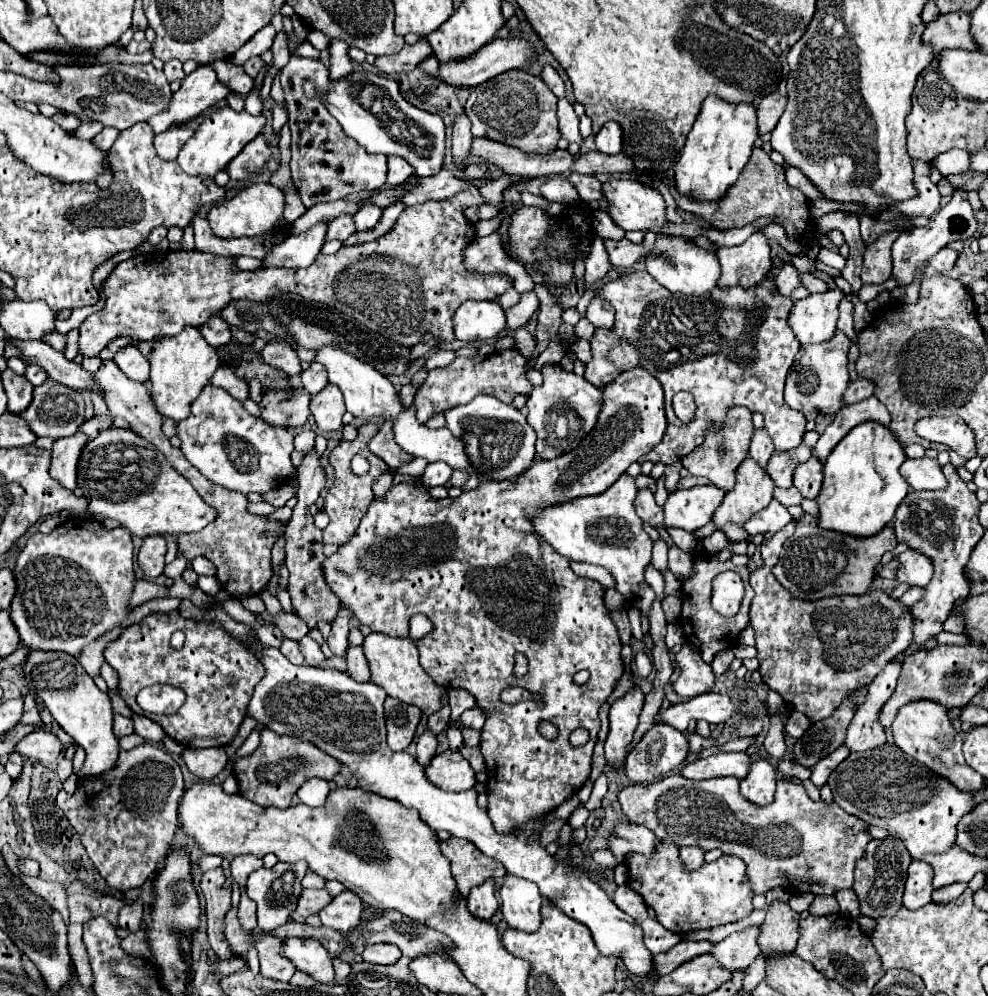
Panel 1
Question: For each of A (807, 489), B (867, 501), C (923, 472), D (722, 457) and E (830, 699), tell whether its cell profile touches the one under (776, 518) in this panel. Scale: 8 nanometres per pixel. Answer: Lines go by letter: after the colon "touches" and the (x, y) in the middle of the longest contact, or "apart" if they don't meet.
A: apart
B: apart
C: apart
D: apart
E: touches (779, 531)

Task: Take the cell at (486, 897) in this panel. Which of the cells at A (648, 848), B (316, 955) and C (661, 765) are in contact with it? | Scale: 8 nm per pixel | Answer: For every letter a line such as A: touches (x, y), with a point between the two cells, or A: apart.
A: apart
B: apart
C: apart

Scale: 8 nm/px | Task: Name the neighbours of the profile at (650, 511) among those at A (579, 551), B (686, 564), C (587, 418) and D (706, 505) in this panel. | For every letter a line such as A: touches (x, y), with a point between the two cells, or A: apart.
A: touches (634, 507)
B: apart
C: apart
D: touches (663, 516)

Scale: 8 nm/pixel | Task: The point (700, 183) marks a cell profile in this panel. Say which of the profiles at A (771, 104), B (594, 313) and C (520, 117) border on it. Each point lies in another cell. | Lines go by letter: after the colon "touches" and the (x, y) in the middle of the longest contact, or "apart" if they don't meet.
A: touches (756, 119)
B: apart
C: apart

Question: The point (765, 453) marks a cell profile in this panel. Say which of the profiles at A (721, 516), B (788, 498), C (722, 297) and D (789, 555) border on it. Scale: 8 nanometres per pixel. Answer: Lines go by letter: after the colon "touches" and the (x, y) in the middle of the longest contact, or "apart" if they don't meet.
A: touches (756, 461)
B: apart
C: touches (771, 438)
D: apart

